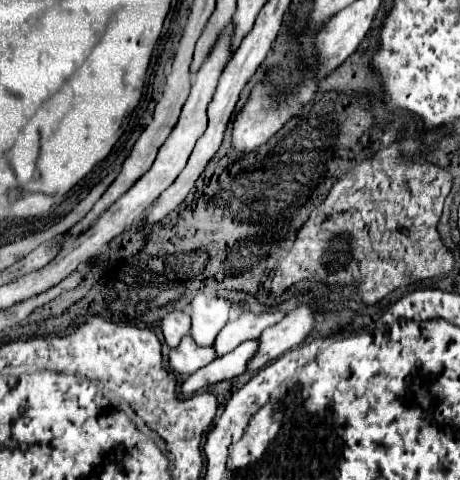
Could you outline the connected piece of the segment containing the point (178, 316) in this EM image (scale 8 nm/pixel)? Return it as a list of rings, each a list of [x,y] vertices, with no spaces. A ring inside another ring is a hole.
[[[169,312],[163,320],[161,320],[161,330],[163,330],[163,336],[165,336],[165,342],[171,346],[171,348],[175,348],[179,342],[181,342],[181,338],[185,336],[185,334],[189,334],[189,326],[191,326],[191,318],[185,314],[185,312]]]

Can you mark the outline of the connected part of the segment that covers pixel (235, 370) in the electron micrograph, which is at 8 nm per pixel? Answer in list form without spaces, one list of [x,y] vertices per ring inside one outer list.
[[[247,340],[243,342],[239,348],[235,348],[233,352],[219,356],[217,360],[213,360],[211,364],[199,368],[197,372],[193,372],[181,386],[183,394],[191,396],[207,386],[213,386],[221,380],[231,380],[235,376],[245,374],[247,370],[247,362],[257,354],[259,348],[259,340]]]

